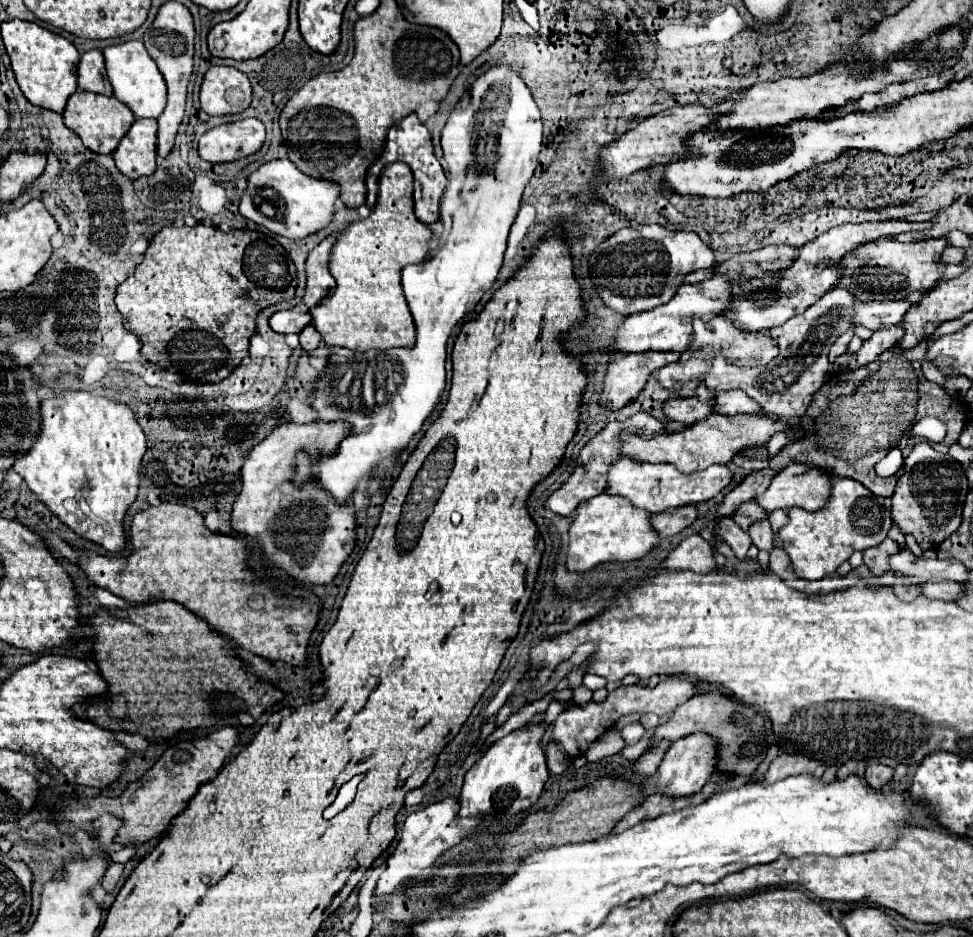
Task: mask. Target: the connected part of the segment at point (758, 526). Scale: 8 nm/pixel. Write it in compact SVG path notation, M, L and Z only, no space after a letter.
M759 520L759 522L753 522L749 526L749 536L751 536L751 542L759 548L759 550L767 550L771 552L775 546L773 546L773 530L771 530L771 524L769 520Z

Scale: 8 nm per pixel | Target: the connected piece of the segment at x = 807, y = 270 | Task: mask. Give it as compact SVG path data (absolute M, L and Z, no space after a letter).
M889 220L889 222L861 222L861 224L841 224L825 234L817 236L813 242L799 246L799 256L795 258L791 268L779 270L779 274L765 272L763 278L731 278L733 302L729 310L725 310L725 318L729 318L739 330L761 332L773 326L785 324L791 316L805 312L811 304L815 304L827 290L831 290L841 278L839 262L851 252L857 244L871 242L877 238L909 232L909 230L925 230L927 222L905 222L905 220Z

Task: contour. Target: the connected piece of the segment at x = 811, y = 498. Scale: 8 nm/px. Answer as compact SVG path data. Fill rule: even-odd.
M789 464L785 470L773 476L769 488L755 498L755 502L771 512L775 508L805 508L819 510L831 492L831 478L815 466Z

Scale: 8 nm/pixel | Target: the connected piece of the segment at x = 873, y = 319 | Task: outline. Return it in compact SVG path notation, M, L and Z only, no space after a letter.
M889 300L889 302L855 302L851 310L851 322L855 326L865 326L877 330L881 326L897 324L909 310L911 300Z

